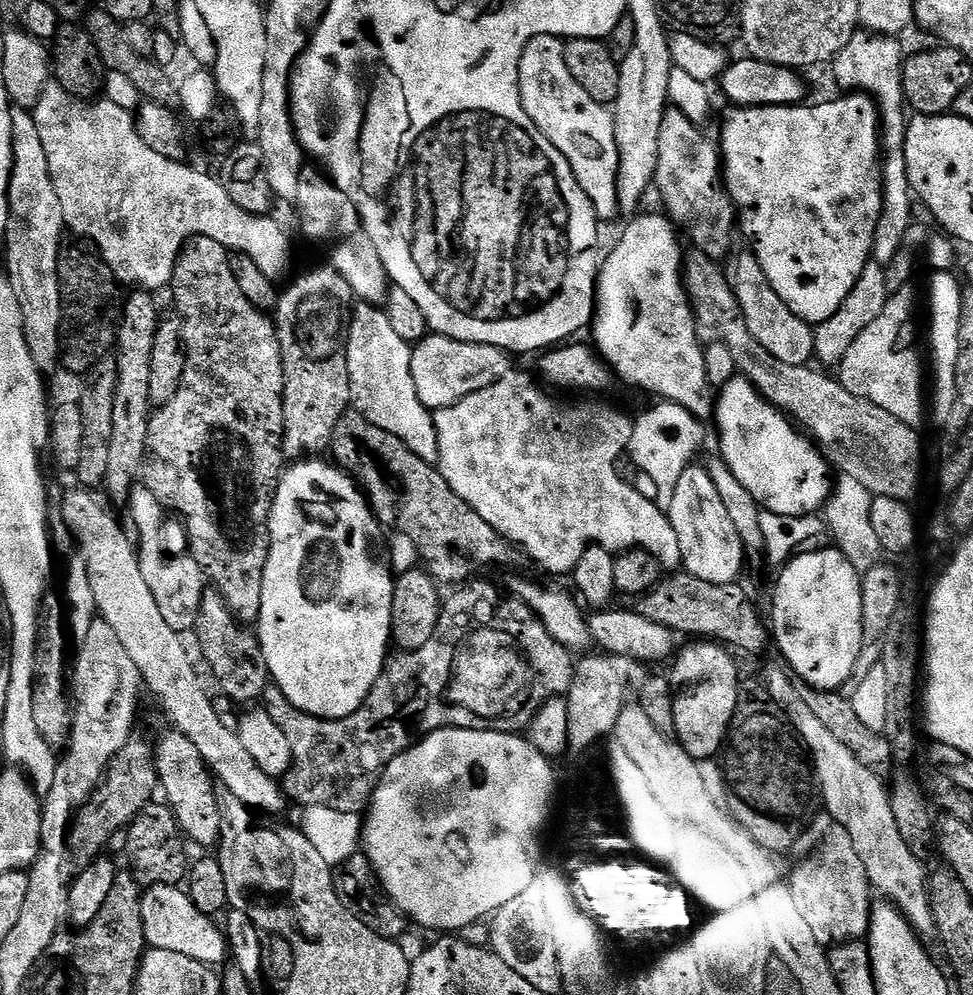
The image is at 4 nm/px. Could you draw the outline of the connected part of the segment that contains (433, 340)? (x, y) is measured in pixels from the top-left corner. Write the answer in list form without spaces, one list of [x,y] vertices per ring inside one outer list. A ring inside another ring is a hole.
[[[429,334],[412,348],[410,370],[414,374],[414,390],[418,390],[422,406],[435,410],[449,408],[478,390],[486,390],[486,386],[513,371],[512,360],[513,357],[503,348]]]

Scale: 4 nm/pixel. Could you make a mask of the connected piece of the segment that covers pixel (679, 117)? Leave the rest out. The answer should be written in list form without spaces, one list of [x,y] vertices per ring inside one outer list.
[[[672,106],[662,118],[662,130],[658,130],[658,170],[654,181],[655,191],[660,191],[664,199],[663,211],[670,217],[673,225],[684,227],[683,235],[693,240],[695,251],[704,252],[711,260],[723,261],[728,247],[732,244],[732,228],[737,227],[738,213],[728,194],[727,187],[722,179],[722,153],[717,141],[704,136],[705,129],[696,125],[681,108]]]

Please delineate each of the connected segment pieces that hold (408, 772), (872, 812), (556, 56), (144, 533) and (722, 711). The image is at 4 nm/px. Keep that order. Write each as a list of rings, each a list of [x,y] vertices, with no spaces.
[[[439,728],[436,732],[430,732],[423,737],[419,742],[412,745],[407,752],[401,756],[395,756],[389,762],[387,768],[384,769],[380,783],[376,786],[376,791],[372,794],[370,807],[366,812],[366,819],[362,824],[362,851],[364,855],[370,858],[370,862],[374,866],[376,876],[380,879],[380,884],[384,887],[384,893],[388,895],[400,907],[401,912],[408,917],[413,925],[421,924],[424,928],[437,928],[440,934],[456,934],[459,928],[468,928],[475,920],[480,920],[491,917],[502,906],[506,906],[506,902],[510,902],[510,898],[515,898],[518,894],[522,894],[522,890],[526,890],[534,883],[536,877],[536,867],[540,864],[540,839],[544,836],[544,827],[548,824],[548,815],[552,812],[552,791],[556,788],[556,776],[552,773],[553,761],[549,757],[544,756],[530,743],[527,738],[520,734],[513,734],[511,732],[483,732],[482,730],[474,730],[473,728]]]
[[[772,664],[765,670],[762,684],[766,689],[767,699],[776,703],[780,711],[784,713],[785,718],[792,726],[793,733],[802,741],[806,752],[806,747],[808,747],[809,753],[807,752],[807,755],[810,757],[810,764],[814,769],[815,783],[820,783],[820,792],[824,795],[825,806],[828,807],[825,808],[827,815],[834,817],[850,834],[850,842],[854,842],[854,850],[858,850],[858,858],[862,858],[862,866],[866,866],[869,885],[879,895],[881,892],[884,895],[881,897],[885,901],[891,902],[899,908],[900,913],[908,919],[908,923],[917,934],[924,938],[928,938],[928,935],[931,937],[935,933],[936,923],[932,917],[932,903],[928,897],[929,881],[926,879],[926,872],[924,876],[924,865],[926,864],[923,859],[915,857],[910,852],[898,832],[898,825],[894,820],[889,800],[889,789],[886,787],[885,781],[883,784],[880,781],[883,779],[877,773],[862,766],[862,762],[858,762],[858,758],[854,758],[854,754],[850,750],[846,750],[846,746],[842,746],[842,742],[838,742],[838,738],[834,738],[834,734],[830,734],[830,730],[826,730],[826,725],[806,707],[806,702],[802,702],[802,697],[796,689],[796,680],[789,675],[783,665],[777,664]]]
[[[533,36],[532,41],[525,46],[522,62],[518,66],[518,86],[522,106],[526,114],[530,114],[530,122],[534,122],[534,126],[538,126],[538,130],[542,130],[546,138],[550,138],[550,142],[560,151],[562,158],[570,162],[578,186],[582,186],[586,198],[590,198],[594,206],[597,221],[612,220],[620,212],[616,185],[620,165],[618,142],[614,134],[616,121],[613,113],[605,105],[594,102],[594,98],[590,98],[590,94],[586,94],[584,87],[576,81],[574,74],[570,74],[564,57],[564,46],[565,41],[558,36]]]
[[[143,486],[133,487],[130,493],[131,504],[132,520],[140,535],[138,551],[142,578],[146,578],[146,586],[150,586],[150,594],[154,594],[154,602],[158,602],[158,610],[162,610],[162,618],[166,618],[166,623],[178,633],[187,633],[187,628],[189,631],[196,627],[206,577],[189,551],[185,525],[173,518],[168,509],[162,506],[162,502],[158,502],[158,498],[154,498],[154,494],[150,494],[150,490]]]
[[[688,642],[683,648],[684,645],[671,661],[674,736],[696,761],[712,760],[721,755],[728,739],[728,728],[742,691],[740,672],[732,657],[735,655],[719,642]]]

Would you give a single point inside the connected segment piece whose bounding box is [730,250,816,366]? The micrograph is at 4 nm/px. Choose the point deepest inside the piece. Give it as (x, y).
(771, 323)

